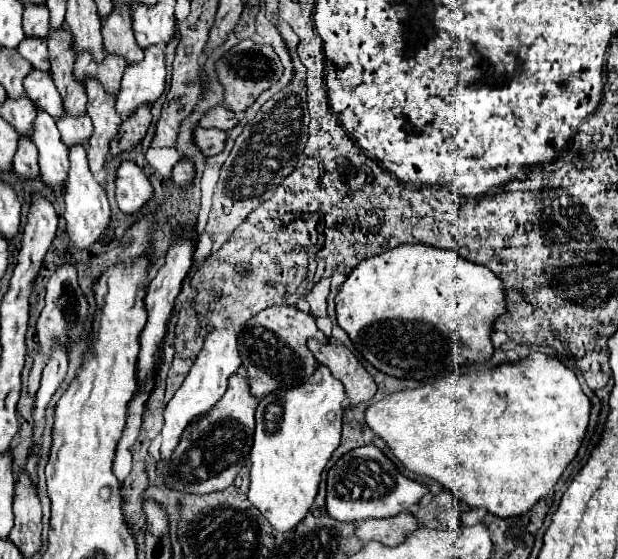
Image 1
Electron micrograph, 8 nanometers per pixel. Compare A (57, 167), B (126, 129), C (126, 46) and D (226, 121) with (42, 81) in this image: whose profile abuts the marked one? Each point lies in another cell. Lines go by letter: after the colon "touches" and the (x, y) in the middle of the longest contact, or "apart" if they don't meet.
A: touches (47, 113)
B: apart
C: apart
D: apart

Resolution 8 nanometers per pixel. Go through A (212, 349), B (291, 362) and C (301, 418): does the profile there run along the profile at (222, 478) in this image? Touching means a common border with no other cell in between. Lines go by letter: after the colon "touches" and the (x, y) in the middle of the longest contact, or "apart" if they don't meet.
A: touches (198, 417)
B: touches (250, 390)
C: touches (253, 433)

